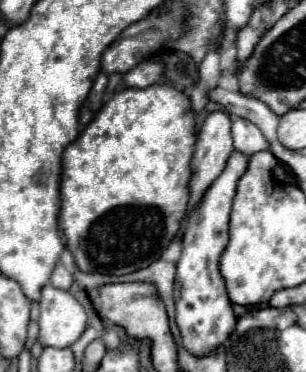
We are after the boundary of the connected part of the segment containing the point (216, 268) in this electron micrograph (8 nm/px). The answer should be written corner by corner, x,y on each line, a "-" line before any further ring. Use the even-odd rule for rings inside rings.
236,150
226,162
224,172
218,176
218,180
214,180
214,184
204,192
204,198
184,220
182,256
176,264
176,284
174,284
176,324
180,328
184,346
196,356
212,352
214,348
222,346
236,324
232,302
226,292
226,282
220,274
220,256
230,240
228,234
230,200
234,198
234,188
242,172
246,172
246,164
248,156

